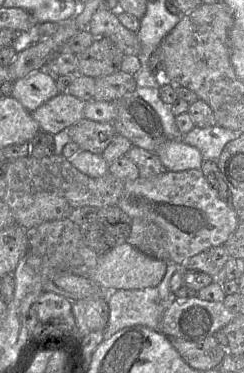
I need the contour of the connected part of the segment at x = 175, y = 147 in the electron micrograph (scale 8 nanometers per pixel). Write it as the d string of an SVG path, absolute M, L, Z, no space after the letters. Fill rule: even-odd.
M167 140L155 153L169 172L200 169L204 161L197 148L180 140Z

